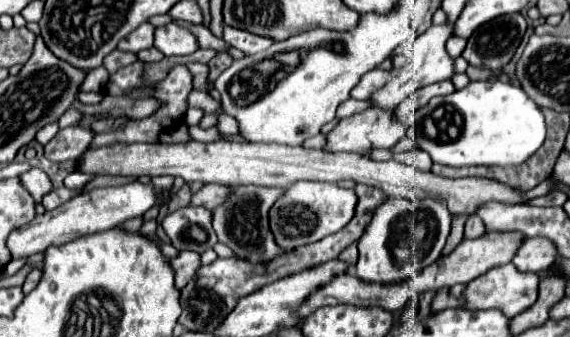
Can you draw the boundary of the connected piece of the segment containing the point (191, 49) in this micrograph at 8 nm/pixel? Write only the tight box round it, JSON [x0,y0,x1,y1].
[155,23,199,57]

